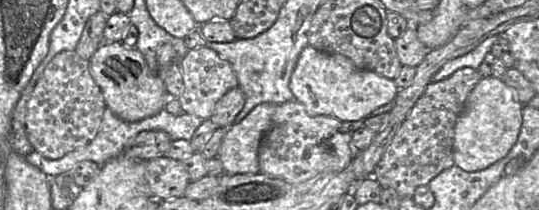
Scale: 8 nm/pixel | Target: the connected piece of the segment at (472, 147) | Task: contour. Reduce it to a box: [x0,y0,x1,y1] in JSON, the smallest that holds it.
[455,76,523,172]

